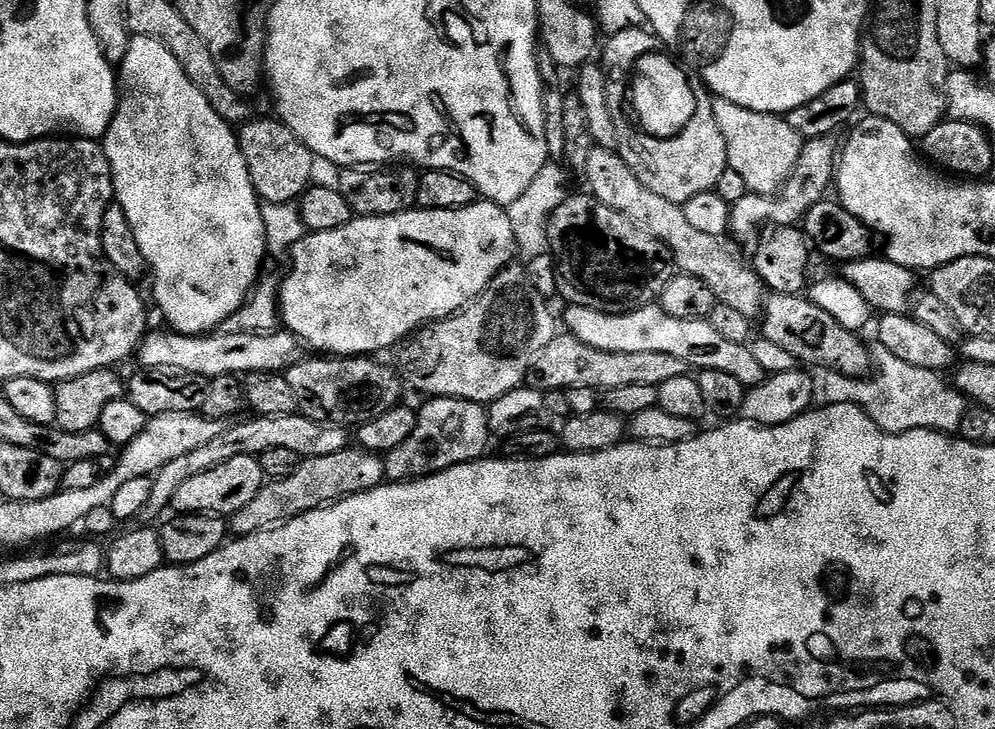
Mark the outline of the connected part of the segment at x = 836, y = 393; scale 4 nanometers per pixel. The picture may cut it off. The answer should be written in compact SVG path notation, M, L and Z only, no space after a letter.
M885 348L874 352L874 371L867 376L847 376L841 372L825 371L824 404L853 404L864 411L884 432L930 430L956 434L969 401L938 372L910 366L902 358L894 358Z

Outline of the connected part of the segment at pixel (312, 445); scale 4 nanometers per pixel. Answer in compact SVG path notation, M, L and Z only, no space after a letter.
M256 414L251 418L253 420L240 418L229 423L222 430L222 434L215 436L211 442L197 446L195 450L190 450L190 454L185 454L182 458L174 458L174 462L166 462L166 466L162 466L162 470L157 472L153 479L150 502L146 502L146 506L142 506L139 519L144 522L159 521L165 515L163 512L172 508L175 492L190 478L195 478L197 474L206 474L206 470L214 470L214 466L222 466L222 462L230 462L230 458L239 456L259 458L266 450L270 450L274 446L283 446L285 450L294 450L294 454L307 458L322 454L338 454L338 450L347 448L350 444L349 429L338 424L319 424L299 414L291 416Z

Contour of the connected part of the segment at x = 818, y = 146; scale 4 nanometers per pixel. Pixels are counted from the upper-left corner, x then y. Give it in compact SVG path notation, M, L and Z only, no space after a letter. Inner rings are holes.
M823 136L813 140L805 140L804 149L790 174L788 181L780 187L774 196L757 196L750 194L742 198L738 203L731 205L730 232L737 241L755 241L769 226L777 228L790 228L799 225L804 215L818 201L829 195L836 179L838 167L838 153L842 144L836 136ZM829 188L829 192L828 192Z

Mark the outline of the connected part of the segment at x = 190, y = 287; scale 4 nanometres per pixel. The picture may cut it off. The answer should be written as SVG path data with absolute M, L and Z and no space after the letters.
M133 36L126 58L118 65L116 117L112 119L108 132L102 137L102 147L110 162L115 203L120 204L122 210L126 210L126 219L134 229L134 238L138 238L138 250L142 250L144 263L150 269L150 276L152 272L152 292L156 295L156 304L160 307L161 314L168 319L167 327L174 332L185 332L187 336L198 336L227 325L228 319L248 301L248 295L262 275L260 267L266 264L268 243L260 213L262 201L250 182L246 158L242 158L240 142L233 125L227 124L225 120L218 118L218 114L214 114L214 106L210 106L202 90L198 90L198 86L194 86L194 82L186 78L186 70L178 66L178 58L174 58L174 54L170 54L170 50L166 50L162 42L154 42L154 38Z

